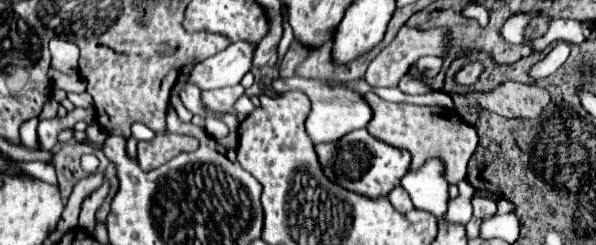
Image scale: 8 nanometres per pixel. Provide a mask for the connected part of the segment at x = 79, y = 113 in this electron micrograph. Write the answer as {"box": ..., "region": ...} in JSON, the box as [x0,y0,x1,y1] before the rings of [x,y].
{"box":[38,109,94,151],"region":[[[72,109],[66,117],[54,117],[48,121],[40,121],[38,125],[38,139],[44,151],[52,151],[58,143],[58,133],[64,129],[72,129],[78,121],[92,123],[94,121],[94,109]]]}

